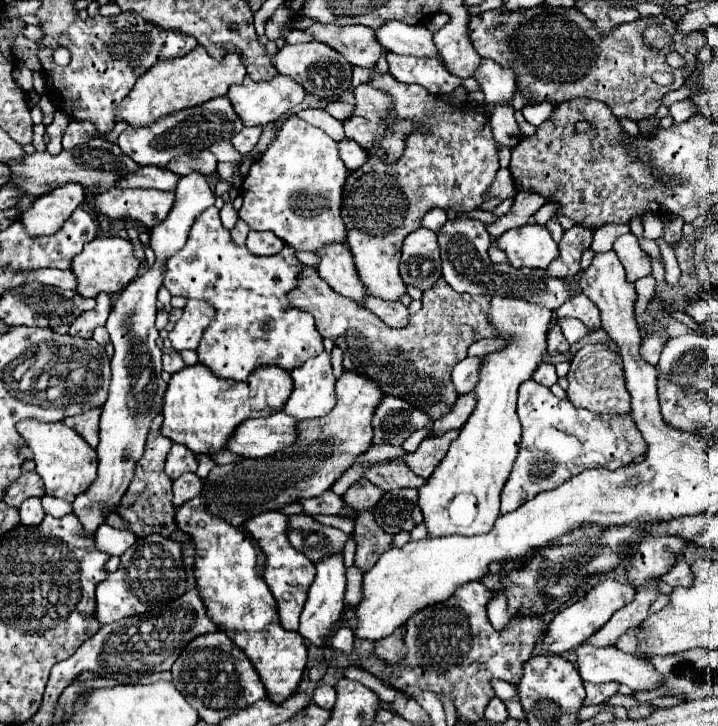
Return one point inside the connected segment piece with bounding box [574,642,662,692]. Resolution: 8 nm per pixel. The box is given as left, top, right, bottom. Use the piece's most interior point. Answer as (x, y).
(596, 665)

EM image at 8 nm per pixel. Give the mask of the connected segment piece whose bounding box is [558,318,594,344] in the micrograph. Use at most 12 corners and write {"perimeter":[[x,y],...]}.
{"perimeter":[[562,318],[558,324],[570,344],[594,332],[578,318]]}

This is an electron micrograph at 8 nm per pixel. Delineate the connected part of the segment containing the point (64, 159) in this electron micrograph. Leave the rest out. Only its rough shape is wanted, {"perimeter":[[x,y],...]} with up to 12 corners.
{"perimeter":[[92,138],[10,166],[32,198],[66,182],[104,192],[142,166]]}

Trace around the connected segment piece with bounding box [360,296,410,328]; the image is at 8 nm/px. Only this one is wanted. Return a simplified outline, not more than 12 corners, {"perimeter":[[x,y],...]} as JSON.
{"perimeter":[[366,296],[360,306],[390,328],[406,326],[410,316],[400,300]]}

